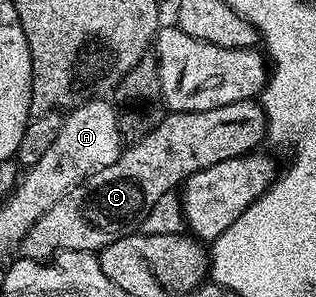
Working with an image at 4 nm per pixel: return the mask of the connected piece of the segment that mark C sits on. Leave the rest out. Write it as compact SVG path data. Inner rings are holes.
M257 99L232 102L228 106L199 112L170 112L162 119L160 126L152 130L152 134L123 147L112 166L104 166L104 170L93 172L87 180L68 190L64 198L52 205L24 234L20 245L21 255L27 260L45 262L59 252L97 253L137 229L148 210L156 206L156 201L164 198L164 194L175 191L192 174L216 162L224 162L228 156L253 153L257 149L254 147L266 139L266 114Z

